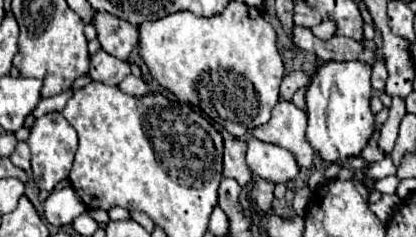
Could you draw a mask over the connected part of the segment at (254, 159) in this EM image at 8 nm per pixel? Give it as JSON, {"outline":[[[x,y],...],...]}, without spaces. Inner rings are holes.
{"outline":[[[251,134],[247,136],[247,166],[255,176],[273,184],[285,184],[299,174],[299,166],[289,150],[265,144]]]}

